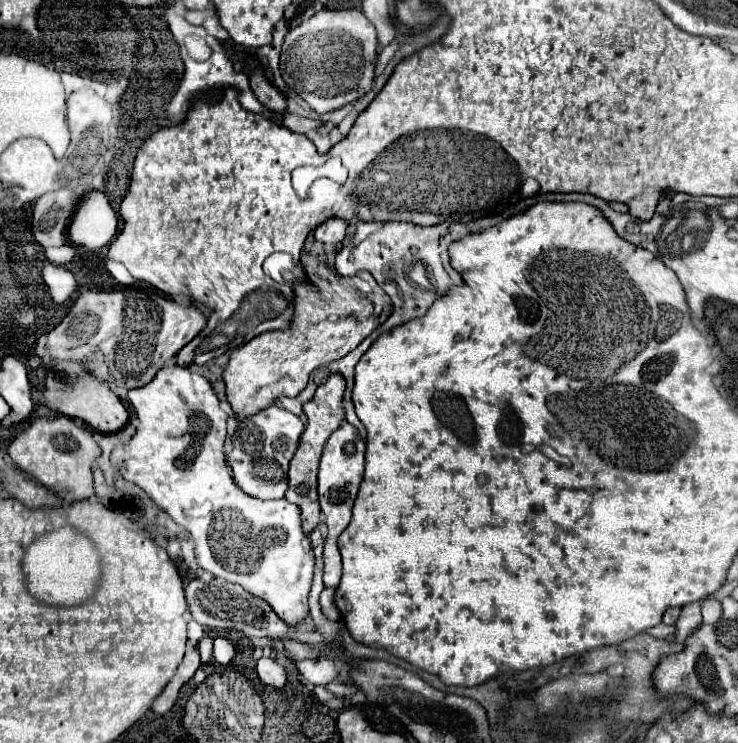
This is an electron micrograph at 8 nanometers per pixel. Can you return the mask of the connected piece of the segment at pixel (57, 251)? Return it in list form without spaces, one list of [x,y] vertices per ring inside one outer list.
[[[65,244],[65,246],[61,246],[61,248],[47,248],[47,250],[43,250],[43,252],[45,252],[47,260],[51,260],[52,263],[67,264],[71,262],[75,254],[77,254],[77,248],[73,248],[71,244]]]

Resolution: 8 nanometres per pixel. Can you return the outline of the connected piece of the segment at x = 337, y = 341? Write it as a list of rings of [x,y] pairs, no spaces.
[[[303,252],[301,254],[301,266],[305,270],[307,280],[297,282],[293,286],[295,292],[295,314],[287,330],[273,330],[263,332],[249,340],[247,344],[235,348],[231,352],[229,364],[223,372],[223,380],[227,386],[227,400],[233,406],[233,412],[239,420],[257,414],[259,410],[275,404],[279,396],[297,396],[311,376],[311,372],[319,366],[325,366],[333,360],[343,358],[353,348],[357,348],[375,328],[379,328],[391,314],[393,306],[389,296],[381,290],[381,286],[375,282],[375,278],[369,272],[359,272],[355,276],[339,276],[335,268],[321,262],[317,256]]]

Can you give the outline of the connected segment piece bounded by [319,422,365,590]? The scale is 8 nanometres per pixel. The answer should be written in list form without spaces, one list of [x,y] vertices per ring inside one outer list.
[[[343,422],[327,440],[323,448],[321,464],[319,464],[319,502],[321,502],[321,512],[329,528],[329,534],[323,546],[323,560],[325,560],[323,582],[327,588],[333,588],[333,590],[339,586],[339,580],[341,580],[341,554],[339,554],[337,540],[341,532],[345,530],[345,526],[349,526],[353,500],[363,480],[363,468],[365,468],[365,442],[357,434],[355,426],[351,426],[349,422]]]

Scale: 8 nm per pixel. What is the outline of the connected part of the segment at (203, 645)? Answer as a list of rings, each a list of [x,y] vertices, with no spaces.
[[[205,636],[205,638],[199,642],[199,650],[201,650],[201,660],[203,660],[203,664],[211,662],[211,658],[213,658],[213,640],[211,640],[209,636]]]

